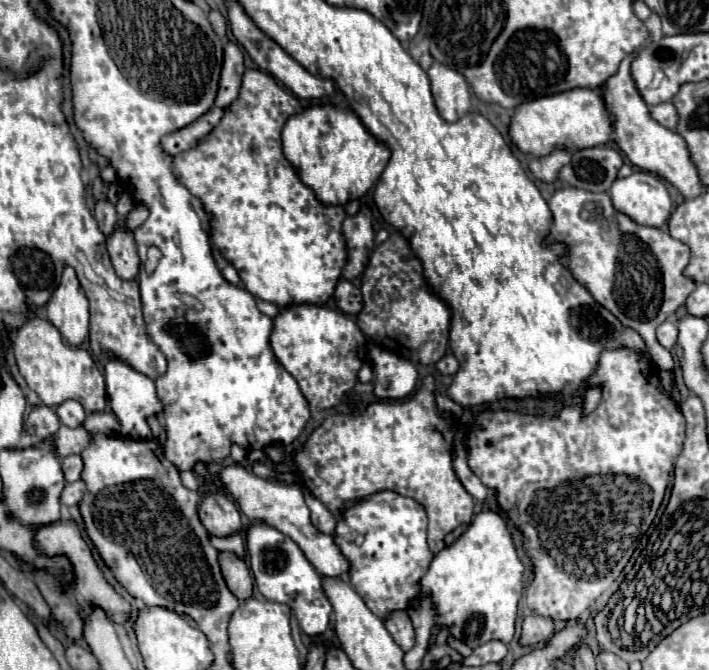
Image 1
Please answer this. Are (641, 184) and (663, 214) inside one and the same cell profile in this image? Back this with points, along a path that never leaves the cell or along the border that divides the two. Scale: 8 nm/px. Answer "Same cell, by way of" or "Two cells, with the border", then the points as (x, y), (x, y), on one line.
Same cell, by way of (653, 206)

